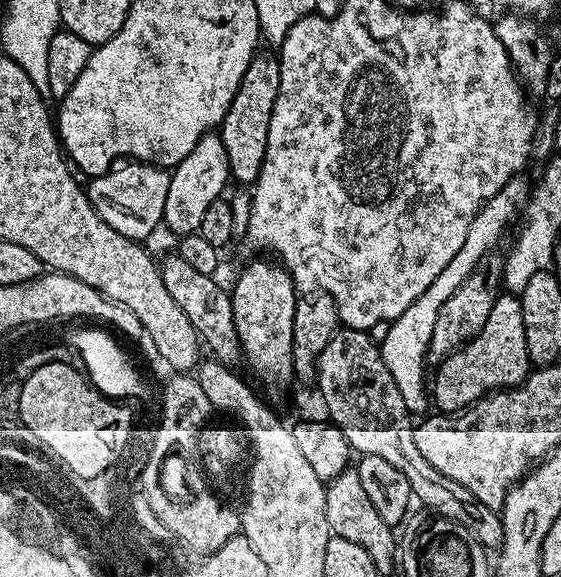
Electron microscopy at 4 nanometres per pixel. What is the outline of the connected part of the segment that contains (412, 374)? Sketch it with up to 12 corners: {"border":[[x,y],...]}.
{"border":[[465,273],[438,274],[379,341],[413,414],[430,408],[426,357],[438,310]]}

